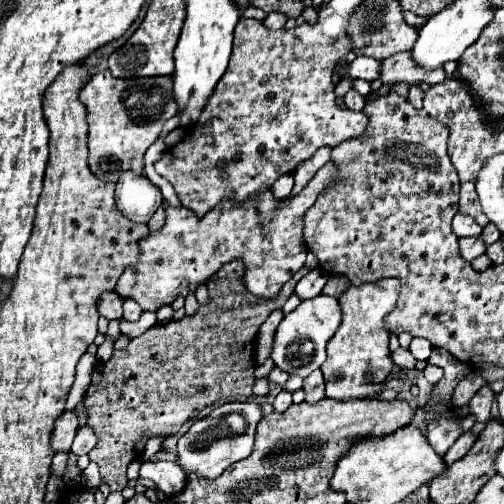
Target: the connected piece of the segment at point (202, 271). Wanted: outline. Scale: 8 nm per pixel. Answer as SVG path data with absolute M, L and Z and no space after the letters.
M328 161L294 197L274 199L270 187L264 187L250 203L242 203L242 207L220 203L200 219L186 207L166 207L164 227L150 233L140 243L138 263L124 271L114 291L122 299L134 299L144 311L156 311L158 307L172 303L178 295L184 297L186 293L192 293L198 283L206 283L224 263L242 257L248 291L272 299L306 261L308 249L302 239L304 213L314 205L316 197L338 179L338 165Z

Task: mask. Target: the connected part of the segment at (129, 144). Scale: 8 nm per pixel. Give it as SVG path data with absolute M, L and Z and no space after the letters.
M106 71L96 73L80 91L80 101L88 109L88 165L102 181L118 181L122 171L142 173L144 153L160 137L164 123L178 113L172 93L172 77L116 79Z

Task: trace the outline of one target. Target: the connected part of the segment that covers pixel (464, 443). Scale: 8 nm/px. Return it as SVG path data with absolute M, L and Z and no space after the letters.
M464 433L464 435L460 435L460 437L454 441L454 445L452 445L452 447L444 453L444 457L442 457L444 463L446 463L446 467L452 465L454 461L462 459L462 457L470 451L474 439L476 439L476 435L472 435L472 433Z

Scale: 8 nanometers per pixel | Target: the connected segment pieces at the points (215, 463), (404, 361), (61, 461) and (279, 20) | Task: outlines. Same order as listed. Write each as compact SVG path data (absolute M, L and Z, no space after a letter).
M224 403L210 411L204 419L196 419L188 433L178 439L178 459L176 463L186 471L186 475L198 475L204 479L218 479L226 467L246 459L254 447L254 431L260 421L262 411L258 403Z
M398 347L398 349L392 353L392 361L394 361L398 367L402 367L402 369L414 369L414 367L416 367L414 355L412 355L408 349L402 349L402 347Z
M56 453L54 459L52 459L52 469L50 469L50 473L62 477L64 471L66 471L66 459L68 459L68 453Z
M268 13L268 15L264 17L264 21L262 21L262 25L264 25L266 29L282 29L284 23L286 23L286 17L284 17L282 13Z

